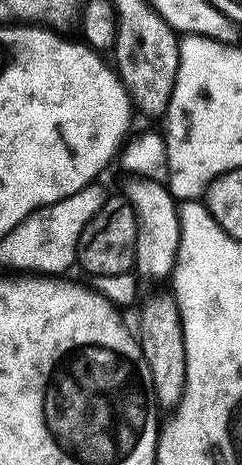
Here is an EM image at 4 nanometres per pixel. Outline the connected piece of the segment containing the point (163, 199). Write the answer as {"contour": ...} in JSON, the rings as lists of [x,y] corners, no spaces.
{"contour":[[[130,178],[130,181],[120,188],[120,192],[138,215],[136,254],[134,255],[137,271],[144,272],[148,276],[169,277],[173,273],[174,260],[178,256],[179,205],[170,195],[167,185],[157,179]]]}

